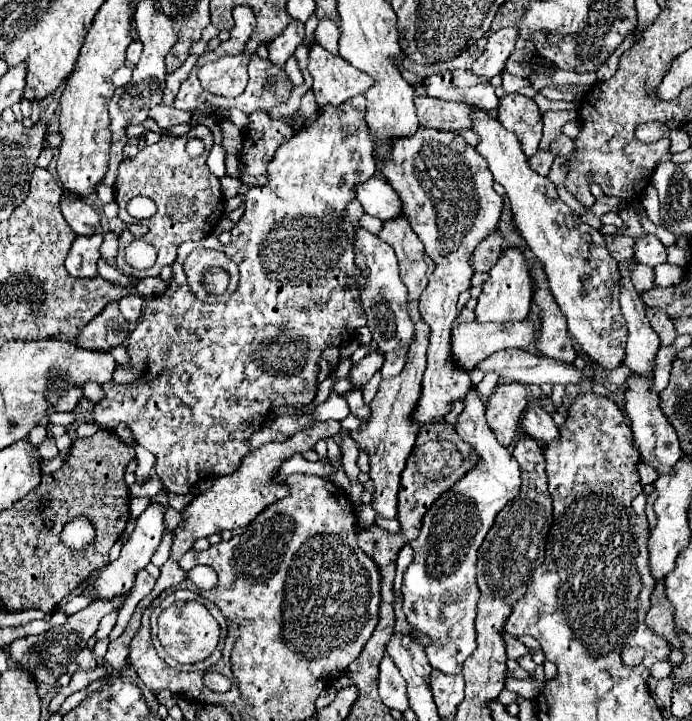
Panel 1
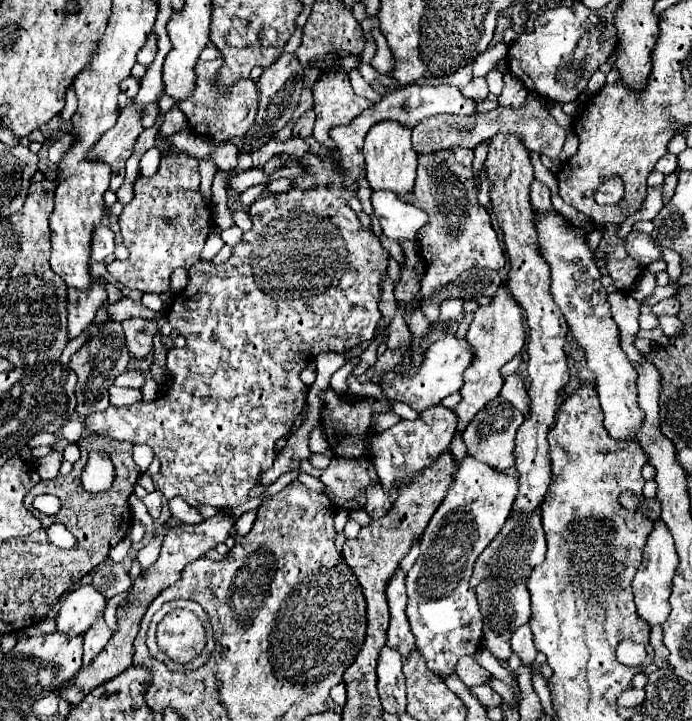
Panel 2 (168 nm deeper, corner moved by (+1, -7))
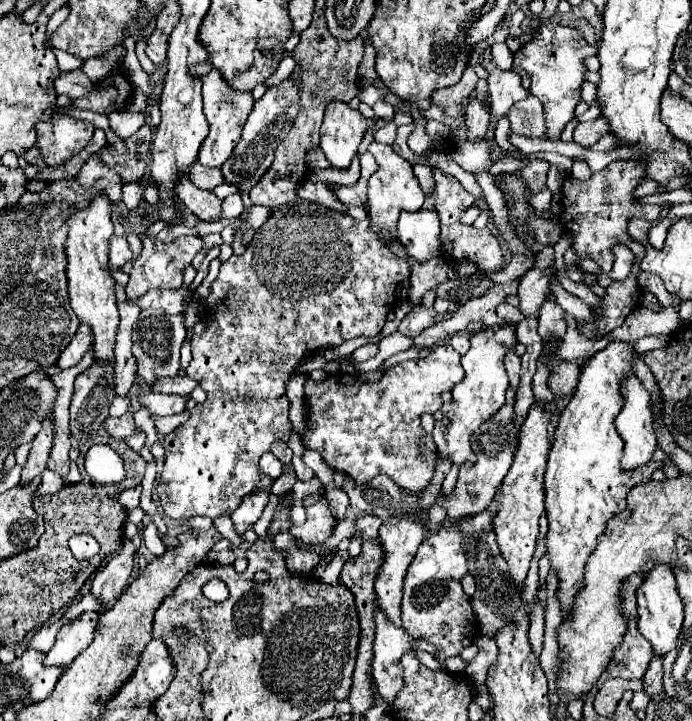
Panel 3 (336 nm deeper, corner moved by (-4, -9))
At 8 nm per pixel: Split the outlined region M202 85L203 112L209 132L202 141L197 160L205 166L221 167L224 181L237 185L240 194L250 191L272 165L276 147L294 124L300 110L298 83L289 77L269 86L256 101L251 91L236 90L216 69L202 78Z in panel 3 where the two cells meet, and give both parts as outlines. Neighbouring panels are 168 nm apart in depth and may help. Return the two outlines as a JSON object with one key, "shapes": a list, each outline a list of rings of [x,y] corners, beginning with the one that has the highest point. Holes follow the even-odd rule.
{"shapes":[[[[216,69],[202,78],[202,85],[203,112],[209,124],[209,132],[202,141],[197,160],[205,166],[222,167],[240,142],[242,130],[255,101],[251,91],[236,90]]],[[[293,77],[269,86],[263,95],[262,98],[255,101],[242,130],[240,142],[221,167],[224,181],[237,185],[240,194],[253,189],[253,186],[258,184],[262,175],[270,168],[274,161],[276,147],[289,134],[291,126],[294,124],[294,118],[300,110],[299,87]]]]}

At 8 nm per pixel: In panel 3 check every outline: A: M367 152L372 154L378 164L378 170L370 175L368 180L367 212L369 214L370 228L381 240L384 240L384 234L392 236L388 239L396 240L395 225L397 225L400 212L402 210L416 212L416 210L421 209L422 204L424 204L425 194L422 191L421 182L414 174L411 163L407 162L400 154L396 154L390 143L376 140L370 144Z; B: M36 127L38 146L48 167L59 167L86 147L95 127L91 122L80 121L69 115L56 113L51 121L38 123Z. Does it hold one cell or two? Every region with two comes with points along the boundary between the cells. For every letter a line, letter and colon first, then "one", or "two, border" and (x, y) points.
A: one
B: one

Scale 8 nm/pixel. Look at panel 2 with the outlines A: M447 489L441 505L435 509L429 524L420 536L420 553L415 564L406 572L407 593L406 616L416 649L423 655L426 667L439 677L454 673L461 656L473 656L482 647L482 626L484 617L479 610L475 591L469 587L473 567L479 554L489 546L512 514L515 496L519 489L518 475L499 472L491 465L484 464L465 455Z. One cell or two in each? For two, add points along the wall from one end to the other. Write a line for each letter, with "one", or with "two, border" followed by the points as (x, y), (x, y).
A: one

